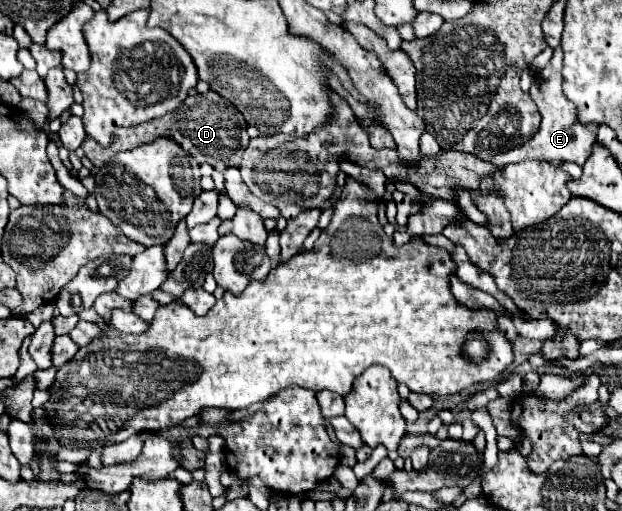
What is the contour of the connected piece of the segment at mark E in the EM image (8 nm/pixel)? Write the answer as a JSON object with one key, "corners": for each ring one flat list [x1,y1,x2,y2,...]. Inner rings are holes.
{"corners":[[555,48,555,54,551,58,551,62,535,74,535,80,531,84,529,94,535,100,535,104,539,108,539,114,543,118,537,134,533,138,529,138,523,146,507,150,503,154,497,154,493,158,493,164,497,162,497,166,507,166,507,164,515,164,515,162,521,162,521,160,547,160,547,162,563,160,563,162,575,162,579,166,585,164,585,160,591,154,589,152,589,132,593,132,593,136,595,136,593,144,595,144,597,142,597,124,583,126,577,120,575,106,563,96,563,90,561,90,561,82,563,82,561,66,563,66,563,52,561,52,561,48]]}

